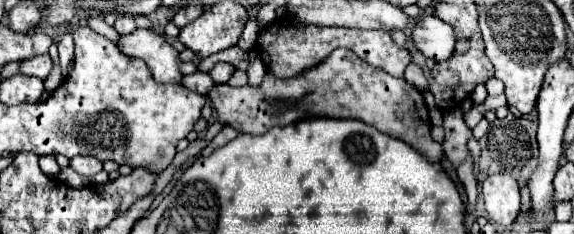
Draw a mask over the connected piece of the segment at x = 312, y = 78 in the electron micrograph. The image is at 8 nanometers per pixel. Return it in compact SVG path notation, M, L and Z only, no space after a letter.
M335 49L323 63L293 79L277 79L275 75L267 73L261 87L231 87L225 83L215 85L207 97L219 113L219 119L243 133L261 135L275 125L283 127L311 115L353 117L375 125L379 131L391 137L403 139L421 151L429 161L439 161L443 155L441 145L431 139L429 111L423 95L405 79L391 77L383 69L363 63L349 49Z

